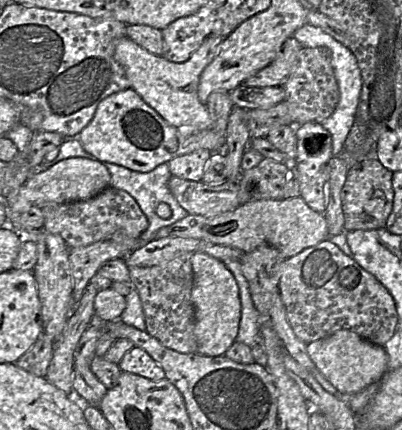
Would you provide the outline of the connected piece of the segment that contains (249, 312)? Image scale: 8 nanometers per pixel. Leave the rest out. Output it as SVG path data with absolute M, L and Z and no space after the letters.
M231 260L225 262L225 264L237 281L241 299L241 320L237 340L251 347L257 341L260 333L261 316L253 304L241 261Z

